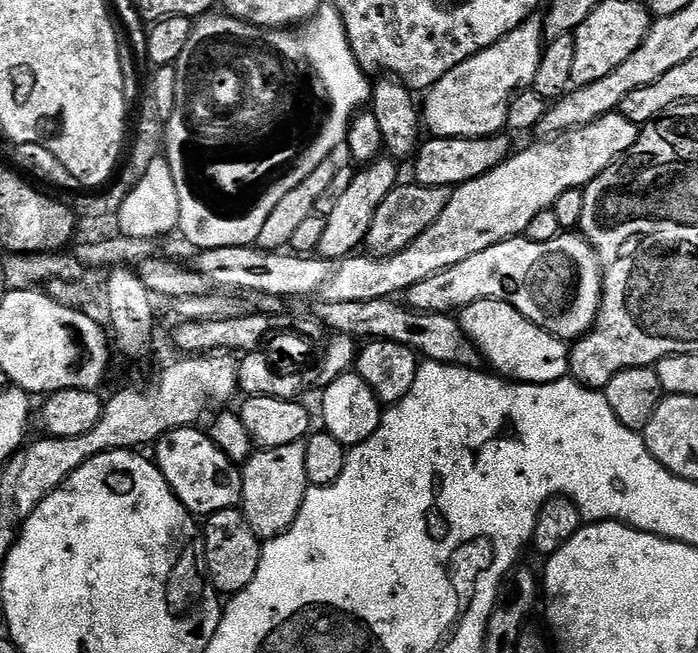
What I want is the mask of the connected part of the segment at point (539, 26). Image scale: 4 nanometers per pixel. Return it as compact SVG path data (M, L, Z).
M533 14L486 50L442 74L442 78L427 89L425 96L428 97L422 100L423 127L427 131L429 128L432 131L429 133L441 140L482 138L503 133L508 123L508 107L521 89L534 82L545 47L543 19Z

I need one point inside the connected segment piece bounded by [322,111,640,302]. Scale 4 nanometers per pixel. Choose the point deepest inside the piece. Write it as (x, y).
(498, 206)

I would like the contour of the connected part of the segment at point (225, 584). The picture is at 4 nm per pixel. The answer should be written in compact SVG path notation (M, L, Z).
M239 507L218 510L207 517L202 524L202 564L209 585L217 593L228 592L227 594L241 592L250 586L258 570L261 547L261 537L256 535Z

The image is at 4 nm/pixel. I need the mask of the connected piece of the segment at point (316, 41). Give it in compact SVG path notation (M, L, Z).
M330 2L321 3L319 10L311 19L292 28L289 34L282 34L282 36L276 34L274 42L288 58L294 58L294 60L308 58L318 68L318 72L322 74L326 86L330 88L332 100L334 100L334 114L326 116L321 128L325 132L340 132L340 136L346 140L348 121L359 109L371 101L372 82L367 73L364 73L358 66L357 59L354 58L353 48L350 46L348 35L345 32L345 24L336 8Z

